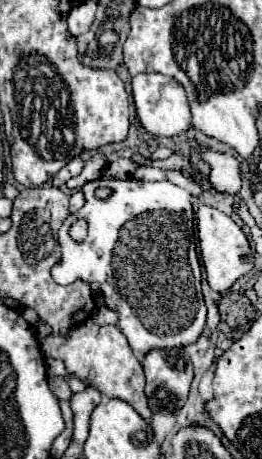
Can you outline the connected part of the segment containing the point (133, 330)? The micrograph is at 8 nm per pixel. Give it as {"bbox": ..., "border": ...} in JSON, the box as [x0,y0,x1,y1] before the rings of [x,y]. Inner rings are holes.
{"bbox":[51,177,207,359],"border":[[[129,177],[129,179],[125,179],[125,181],[121,181],[121,179],[95,179],[95,181],[89,181],[81,191],[83,191],[83,195],[85,195],[85,205],[83,205],[77,213],[71,213],[71,215],[65,219],[63,227],[59,229],[59,243],[61,243],[61,253],[63,253],[63,255],[61,255],[61,261],[51,269],[51,275],[53,275],[55,283],[59,283],[59,285],[69,285],[69,283],[73,283],[73,281],[77,281],[77,279],[91,283],[91,281],[95,281],[95,273],[97,273],[97,271],[103,271],[103,273],[105,273],[105,281],[101,283],[101,291],[103,291],[103,295],[105,295],[105,303],[107,303],[107,307],[111,307],[111,309],[115,309],[115,311],[119,313],[119,323],[117,323],[117,325],[119,325],[119,329],[123,331],[123,335],[127,337],[127,341],[129,341],[133,353],[135,353],[139,359],[145,357],[145,353],[149,353],[149,349],[179,349],[179,347],[193,345],[193,343],[201,337],[201,333],[203,333],[203,329],[205,329],[207,309],[205,309],[205,301],[203,301],[203,293],[201,293],[201,271],[199,271],[199,259],[197,259],[197,251],[195,251],[193,197],[191,197],[191,193],[185,191],[185,189],[181,189],[181,187],[177,187],[177,185],[173,185],[173,183],[169,183],[169,181],[149,183],[149,181],[139,181],[139,179],[133,179],[133,177]],[[97,187],[109,187],[109,189],[113,189],[111,199],[107,199],[107,201],[95,199],[93,191],[95,191]],[[81,217],[89,223],[89,233],[87,233],[87,239],[85,239],[83,243],[75,243],[75,241],[69,237],[69,227],[71,227],[77,219],[81,219]]]}

